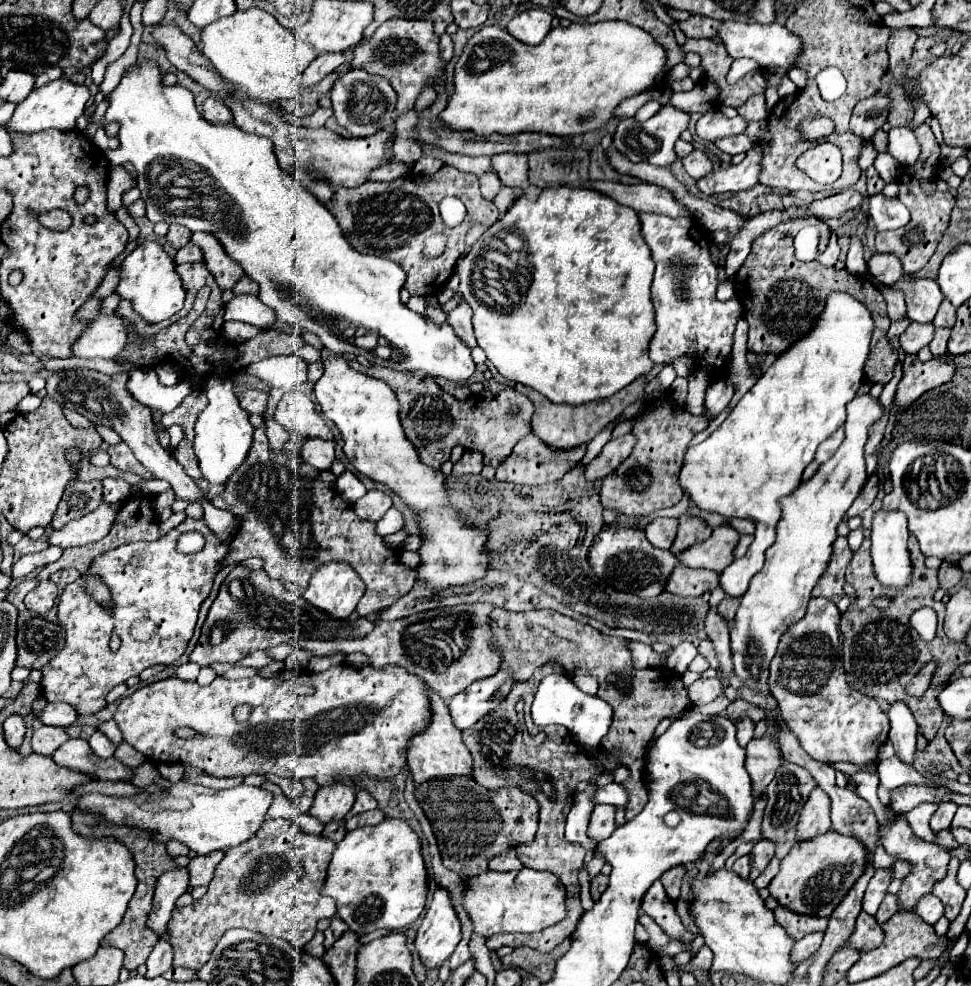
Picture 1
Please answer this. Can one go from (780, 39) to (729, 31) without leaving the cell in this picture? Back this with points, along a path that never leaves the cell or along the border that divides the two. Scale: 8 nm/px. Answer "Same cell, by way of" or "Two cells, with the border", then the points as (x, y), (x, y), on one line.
Same cell, by way of (753, 39)

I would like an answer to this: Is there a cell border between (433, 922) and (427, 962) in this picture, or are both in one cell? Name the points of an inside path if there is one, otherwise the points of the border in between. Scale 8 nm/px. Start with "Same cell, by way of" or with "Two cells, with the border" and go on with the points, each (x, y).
Same cell, by way of (429, 962)

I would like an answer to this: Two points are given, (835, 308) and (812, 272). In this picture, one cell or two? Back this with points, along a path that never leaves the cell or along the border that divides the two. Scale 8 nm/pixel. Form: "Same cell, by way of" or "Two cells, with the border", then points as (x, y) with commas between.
Two cells, with the border (815, 327), (817, 327), (817, 319), (821, 317), (824, 311), (826, 300), (834, 292), (847, 293), (847, 295), (852, 296), (852, 298), (863, 304)

